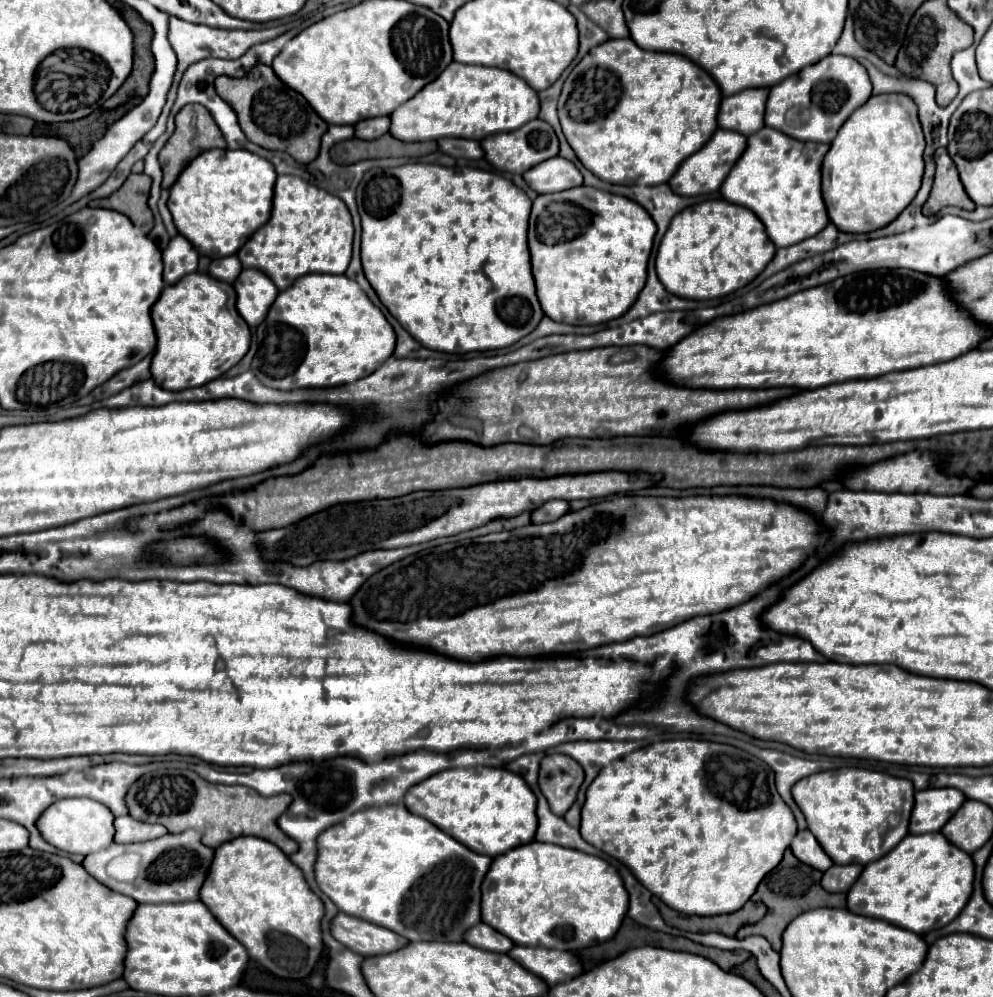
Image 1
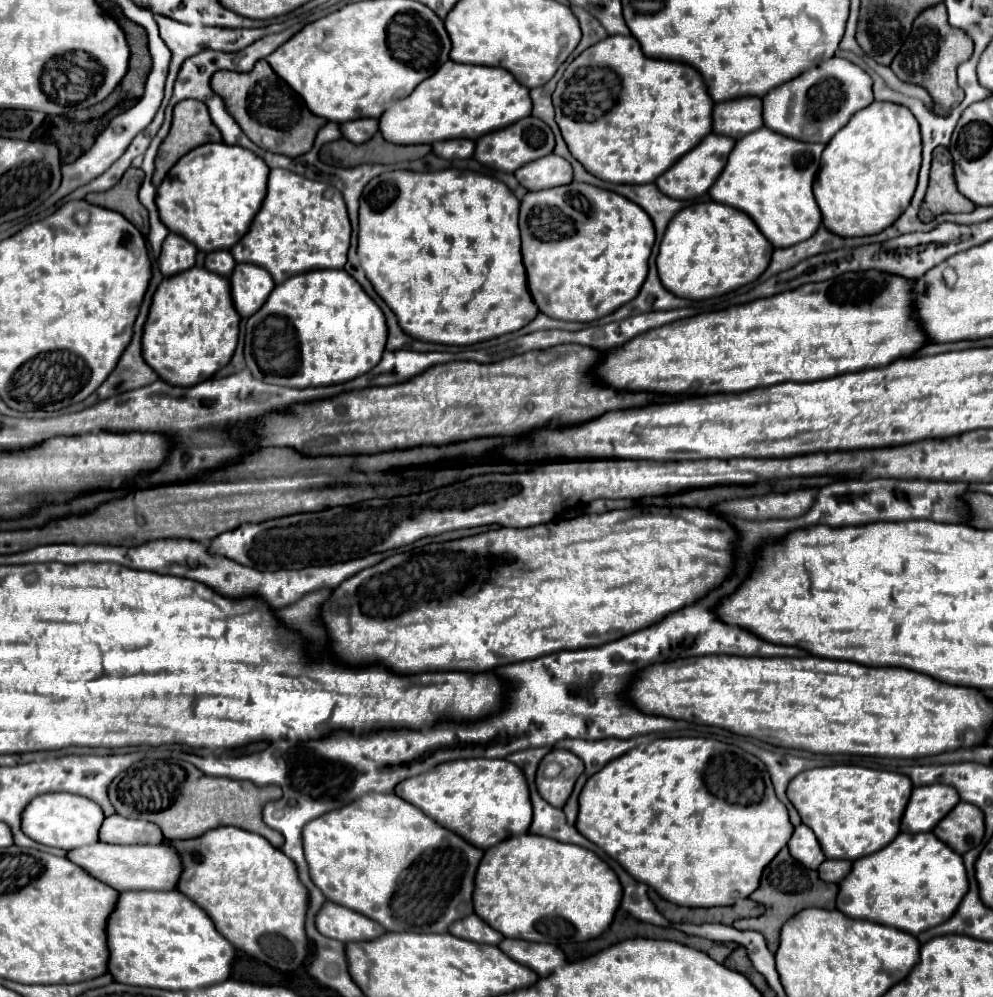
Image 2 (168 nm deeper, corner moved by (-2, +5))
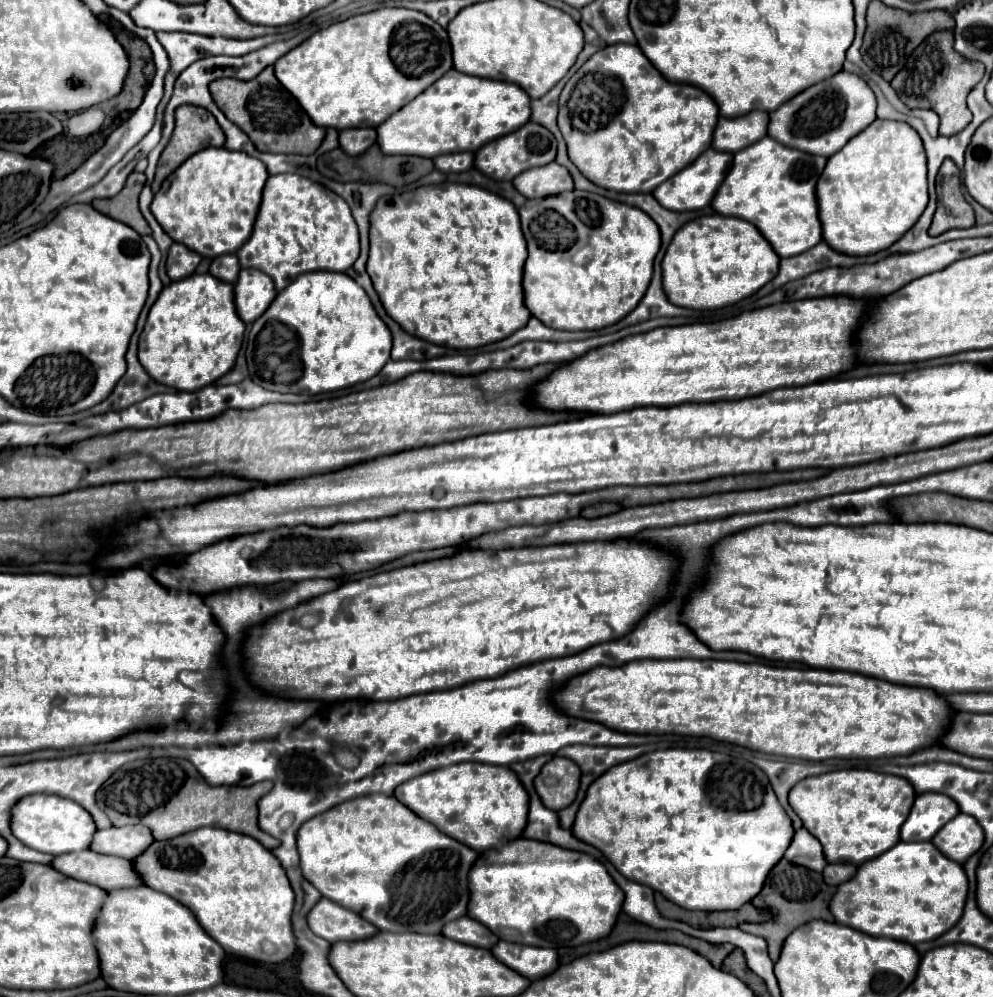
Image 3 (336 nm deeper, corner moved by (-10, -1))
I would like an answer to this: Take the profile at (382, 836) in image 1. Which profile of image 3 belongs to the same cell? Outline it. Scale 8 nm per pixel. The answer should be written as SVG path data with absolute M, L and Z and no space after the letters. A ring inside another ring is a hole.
M368 794L346 800L310 820L296 832L296 848L300 854L302 876L324 896L358 912L378 930L438 934L450 920L466 916L468 906L468 872L478 852L438 832L430 822L422 820L394 796Z

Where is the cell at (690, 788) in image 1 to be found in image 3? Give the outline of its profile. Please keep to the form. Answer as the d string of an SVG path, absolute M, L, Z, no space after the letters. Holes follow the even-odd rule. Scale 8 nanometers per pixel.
M668 748L668 750L648 752L634 760L622 762L622 764L606 770L600 778L596 778L590 784L584 802L580 804L580 808L576 812L572 834L578 840L598 848L614 864L614 868L618 868L618 872L622 876L626 876L630 880L638 880L638 884L650 886L652 890L660 892L664 898L668 898L670 902L674 902L686 910L736 910L742 904L750 902L762 890L762 884L764 884L768 872L774 868L774 864L784 856L786 848L790 846L794 828L792 828L792 820L786 816L784 808L778 804L774 790L770 788L770 782L766 780L766 774L762 770L758 770L752 762L736 760L728 754L710 752L704 748L700 748L700 750Z

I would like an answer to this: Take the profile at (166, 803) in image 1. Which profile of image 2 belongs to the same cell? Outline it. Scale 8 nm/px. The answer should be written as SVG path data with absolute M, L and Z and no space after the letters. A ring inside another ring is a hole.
M142 760L130 770L122 772L110 784L110 802L116 814L124 818L138 818L154 822L162 828L168 840L190 840L214 830L218 826L238 826L242 830L262 834L272 846L280 848L284 836L268 828L262 820L264 804L282 798L280 786L256 786L230 778L204 776L196 766L182 760Z

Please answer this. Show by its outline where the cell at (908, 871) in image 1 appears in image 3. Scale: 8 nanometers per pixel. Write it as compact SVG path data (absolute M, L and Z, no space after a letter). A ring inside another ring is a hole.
M898 842L886 854L862 864L854 878L840 884L830 900L836 924L874 938L892 938L908 944L934 940L948 932L962 916L968 878L960 864L946 860L930 842Z

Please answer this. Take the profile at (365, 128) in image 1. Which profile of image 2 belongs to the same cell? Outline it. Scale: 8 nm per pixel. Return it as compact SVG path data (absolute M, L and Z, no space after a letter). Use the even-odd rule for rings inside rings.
M360 118L352 122L344 122L340 126L342 136L354 144L368 142L378 132L378 120L376 118Z

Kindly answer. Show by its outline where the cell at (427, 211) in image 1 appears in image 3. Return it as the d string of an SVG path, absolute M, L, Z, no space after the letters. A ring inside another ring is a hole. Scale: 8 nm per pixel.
M444 182L444 184L434 184L434 186L420 186L416 190L406 190L406 192L398 190L390 196L382 196L382 200L378 200L378 204L370 216L370 258L366 264L366 272L372 278L374 290L378 292L382 306L388 312L388 316L394 322L398 322L404 332L408 332L420 340L432 342L432 344L458 348L458 350L480 348L480 346L486 346L490 342L498 342L498 340L510 336L512 332L516 332L518 328L522 328L530 318L530 312L522 300L524 260L526 260L526 242L524 242L524 236L520 230L516 206L510 200L506 200L494 192L488 192L484 188L478 188L478 186Z

